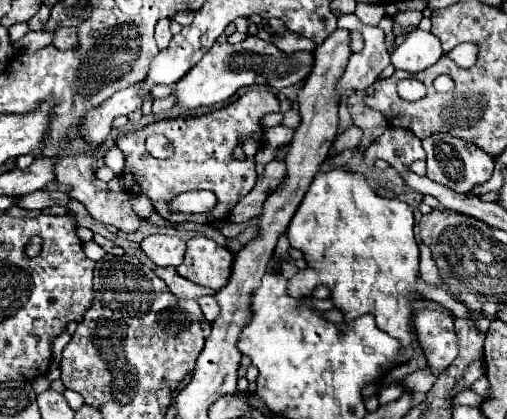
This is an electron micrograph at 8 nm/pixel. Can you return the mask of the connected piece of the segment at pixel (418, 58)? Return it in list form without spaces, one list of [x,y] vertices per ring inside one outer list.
[[[414,28],[408,38],[392,52],[392,66],[410,74],[430,68],[442,56],[440,40],[432,32]]]

